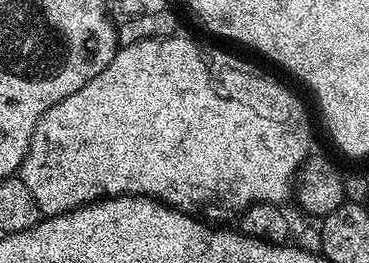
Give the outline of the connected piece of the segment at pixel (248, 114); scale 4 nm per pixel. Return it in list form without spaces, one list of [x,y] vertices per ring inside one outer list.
[[[177,35],[163,37],[160,41],[139,41],[133,45],[117,48],[114,59],[86,87],[74,91],[74,95],[66,95],[62,103],[54,103],[42,119],[34,127],[34,135],[30,139],[28,154],[21,165],[19,178],[26,183],[30,195],[34,195],[34,203],[38,203],[41,214],[44,217],[57,217],[59,213],[68,213],[83,205],[89,205],[92,201],[102,201],[106,197],[152,197],[155,201],[162,201],[165,205],[180,209],[184,213],[193,215],[203,214],[209,222],[228,223],[231,219],[239,218],[246,207],[254,203],[270,203],[271,205],[283,206],[287,197],[291,198],[294,193],[294,182],[297,180],[301,165],[309,156],[310,150],[300,141],[297,133],[291,133],[271,125],[269,121],[263,121],[256,117],[252,109],[244,109],[244,105],[232,105],[232,101],[220,101],[212,89],[208,89],[208,77],[204,77],[204,65],[206,57],[200,54],[200,49],[188,37]]]

